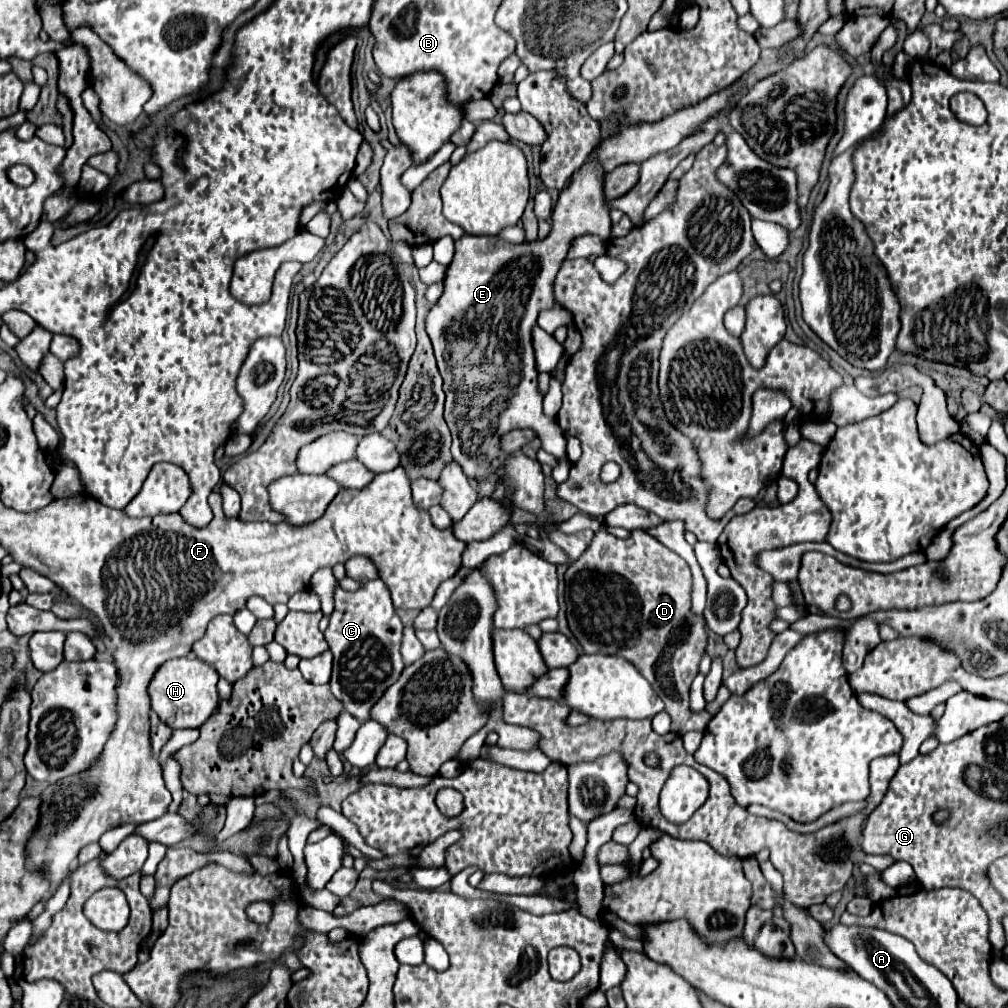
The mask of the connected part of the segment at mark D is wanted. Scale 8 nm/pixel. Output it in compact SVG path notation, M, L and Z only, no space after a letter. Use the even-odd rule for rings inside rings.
M635 529L627 541L607 531L597 531L591 547L583 553L583 557L569 565L565 573L565 585L569 629L581 643L583 651L619 655L635 663L635 667L639 667L639 671L651 683L655 693L663 699L665 711L671 717L671 731L705 731L711 715L707 711L689 711L689 687L695 675L699 673L699 663L707 649L707 633L703 615L695 615L691 611L693 581L685 559L681 559L677 553L673 553L641 529Z

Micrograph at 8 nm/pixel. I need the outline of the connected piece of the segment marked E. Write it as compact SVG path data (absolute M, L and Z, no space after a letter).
M591 153L583 167L575 171L569 185L561 191L553 213L551 213L551 233L543 241L531 241L513 245L501 237L473 237L463 235L455 241L455 257L447 267L447 275L443 279L443 295L431 307L425 319L425 331L433 343L435 359L439 373L443 377L445 391L445 423L451 429L453 459L461 465L463 473L477 485L479 479L489 475L489 465L493 459L501 459L499 441L511 429L531 427L545 451L553 453L557 459L565 457L565 435L557 425L557 419L547 417L543 413L543 395L537 389L537 363L535 351L531 345L531 331L537 325L537 315L545 309L553 309L557 305L553 285L561 263L565 261L573 239L583 235L599 235L603 241L611 235L611 219L609 207L603 195L603 165Z

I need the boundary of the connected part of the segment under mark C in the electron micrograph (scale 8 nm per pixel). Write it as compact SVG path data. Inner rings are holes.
M375 579L367 581L363 589L355 593L346 592L337 585L334 611L325 631L325 639L333 653L333 675L329 683L333 695L357 721L367 721L371 707L381 699L387 687L399 679L405 667L399 651L403 625L395 613L387 585Z

